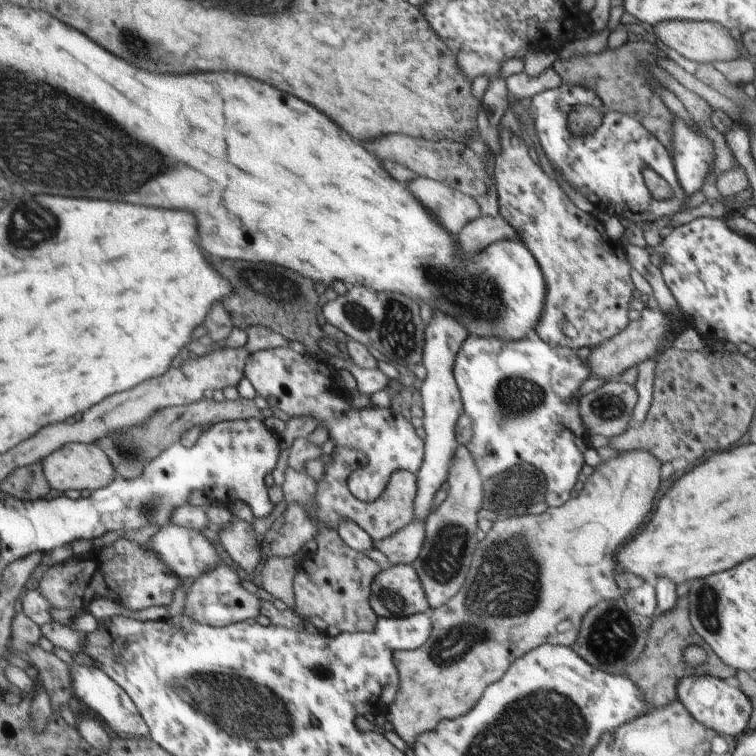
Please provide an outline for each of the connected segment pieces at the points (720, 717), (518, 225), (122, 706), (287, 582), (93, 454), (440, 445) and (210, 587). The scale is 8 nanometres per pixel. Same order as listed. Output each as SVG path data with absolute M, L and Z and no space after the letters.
M691 677L678 683L678 698L686 709L703 725L726 736L738 737L748 726L752 704L742 689L731 686L718 677Z
M498 126L498 130L501 145L500 151L495 154L495 169L492 172L499 204L497 214L507 220L517 232L519 241L526 245L536 259L546 282L544 310L541 312L542 316L539 316L540 320L537 320L533 334L554 347L574 351L582 346L595 349L624 331L631 321L628 318L628 308L632 298L632 280L628 276L630 264L624 246L619 240L608 240L605 228L592 218L592 214L578 210L560 190L558 182L548 178L538 168L538 164L528 154L528 146L524 144L524 139L514 135L510 128Z
M71 665L73 668L76 694L82 700L82 704L94 712L114 734L128 737L147 737L151 735L151 728L141 708L134 702L133 696L114 677L111 677L104 669L92 666Z
M292 557L267 558L261 569L264 590L282 600L292 612L295 610L293 580L297 573L296 564Z
M70 443L64 448L53 452L44 460L45 473L50 484L60 492L68 490L97 491L109 487L118 479L117 470L113 460L104 448L96 443Z
M436 309L433 312L426 335L425 359L423 360L427 370L427 377L421 386L423 408L418 412L423 419L423 428L426 432L425 458L417 474L419 491L413 512L413 518L418 521L425 521L432 513L430 509L433 508L434 496L441 487L446 486L452 459L460 446L454 432L456 432L456 422L465 410L453 375L453 368L457 354L468 337L469 332L459 320L446 314L442 309Z
M219 566L212 572L206 573L198 580L189 583L187 590L186 614L193 616L204 624L211 624L217 627L225 627L234 623L239 623L248 618L258 616L258 608L260 608L260 600L256 595L252 596L250 592L246 592L246 588L242 586L240 576L226 566Z

